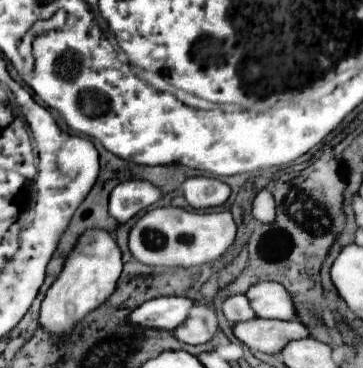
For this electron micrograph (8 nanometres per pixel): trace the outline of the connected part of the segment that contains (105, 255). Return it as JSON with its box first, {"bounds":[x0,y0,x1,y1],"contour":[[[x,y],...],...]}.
{"bounds":[40,227,122,333],"contour":[[[94,227],[86,229],[70,255],[64,261],[64,267],[58,275],[58,279],[48,289],[42,307],[40,307],[40,325],[46,327],[52,333],[64,333],[74,327],[76,321],[80,321],[88,311],[94,311],[112,295],[116,289],[116,281],[122,273],[122,253],[114,239],[114,235],[106,229]]]}

